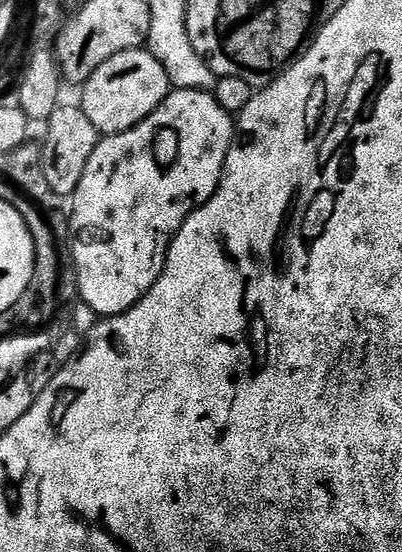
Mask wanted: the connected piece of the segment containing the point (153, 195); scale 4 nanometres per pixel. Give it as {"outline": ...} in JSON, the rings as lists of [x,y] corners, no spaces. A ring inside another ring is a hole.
{"outline":[[[175,88],[167,93],[167,97],[157,106],[157,110],[150,112],[136,128],[130,128],[116,136],[103,136],[100,139],[99,145],[93,150],[93,158],[89,158],[89,166],[85,166],[85,174],[81,174],[81,182],[77,182],[77,190],[69,197],[69,204],[71,204],[71,206],[69,205],[71,222],[69,246],[71,246],[71,260],[75,263],[75,280],[79,283],[79,296],[81,298],[79,300],[90,307],[96,316],[106,318],[119,316],[122,312],[127,312],[137,302],[141,302],[141,298],[150,290],[153,282],[157,282],[157,278],[163,272],[163,267],[167,261],[167,248],[173,242],[173,238],[179,233],[181,226],[189,218],[189,214],[193,214],[202,204],[207,204],[209,198],[213,198],[213,194],[223,177],[225,158],[229,154],[231,145],[235,143],[236,135],[237,124],[232,113],[226,112],[216,102],[210,91],[198,92],[196,88]],[[161,128],[173,130],[179,139],[177,162],[173,167],[166,170],[160,168],[151,153],[155,135],[159,133]]]}

